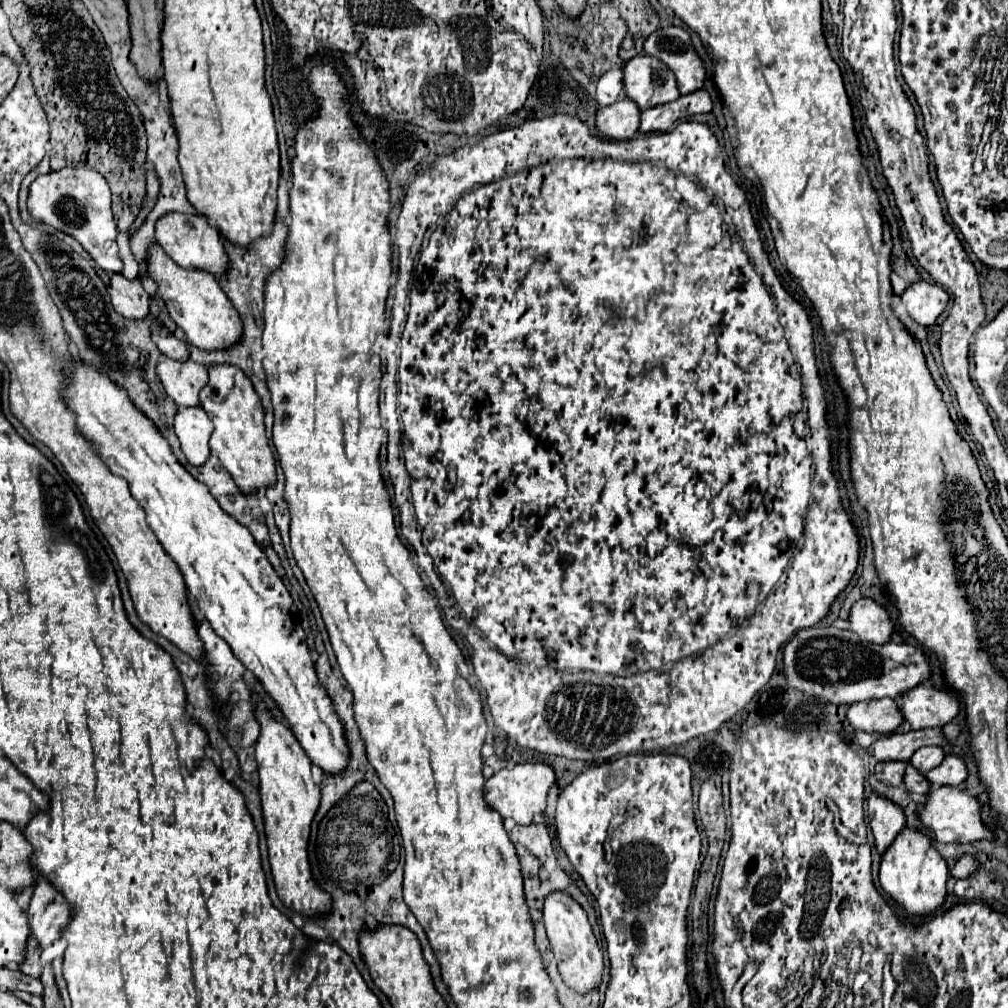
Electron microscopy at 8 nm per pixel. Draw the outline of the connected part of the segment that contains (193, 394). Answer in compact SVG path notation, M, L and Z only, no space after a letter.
M166 355L160 357L156 373L166 393L178 407L198 405L198 393L208 383L208 371L204 365L188 361L176 361Z

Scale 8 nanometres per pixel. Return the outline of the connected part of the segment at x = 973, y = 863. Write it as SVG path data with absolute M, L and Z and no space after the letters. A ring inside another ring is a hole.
M964 855L964 857L954 865L954 869L950 871L950 875L952 875L952 877L968 877L970 873L976 871L976 867L978 867L978 861L972 859L970 855Z

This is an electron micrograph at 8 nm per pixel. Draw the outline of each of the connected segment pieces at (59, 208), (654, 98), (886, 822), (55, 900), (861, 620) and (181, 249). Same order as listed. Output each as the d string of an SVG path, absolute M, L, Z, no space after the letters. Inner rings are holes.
M64 167L60 171L40 175L30 185L28 211L36 221L72 235L104 271L122 271L122 261L116 247L116 223L110 211L110 189L106 179L98 171L84 167ZM78 221L82 223L78 225Z
M636 55L624 65L624 91L640 111L680 97L674 73L650 55Z
M874 793L868 799L868 821L870 821L870 829L880 855L886 853L890 841L894 841L898 833L906 827L904 811L892 801Z
M42 879L34 887L34 895L28 907L30 931L42 949L46 949L60 937L60 929L66 925L70 915L72 907L64 899L64 895L56 891L54 885L48 883L48 879Z
M868 597L852 605L848 623L850 623L850 631L866 639L868 643L878 643L878 645L890 641L890 635L894 631L888 611Z
M166 213L156 223L156 241L162 245L166 255L184 269L204 269L212 275L222 275L228 267L228 257L224 253L224 245L220 233L214 225L206 221L202 215L188 213Z

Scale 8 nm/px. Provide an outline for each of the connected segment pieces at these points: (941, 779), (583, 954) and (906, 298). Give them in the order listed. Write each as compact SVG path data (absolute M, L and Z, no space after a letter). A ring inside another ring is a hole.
M946 755L944 761L926 773L930 785L960 785L966 779L966 765L956 755Z
M552 891L544 899L544 925L548 939L552 943L552 951L558 961L558 969L576 993L586 993L600 985L602 981L602 969L604 969L604 955L596 943L596 937L592 933L592 927L588 923L586 911L580 907L576 899L572 899L564 891Z
M918 281L904 289L902 303L906 305L910 317L916 323L928 327L934 325L940 313L944 311L948 303L948 293L938 285L932 285L928 281Z

